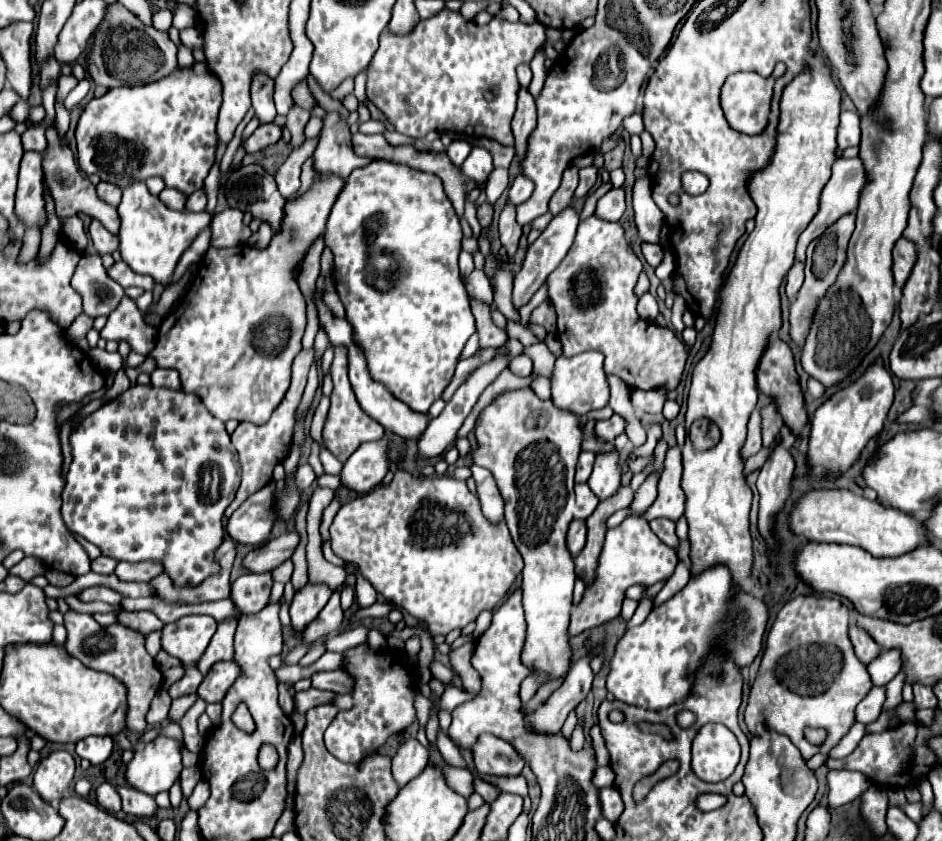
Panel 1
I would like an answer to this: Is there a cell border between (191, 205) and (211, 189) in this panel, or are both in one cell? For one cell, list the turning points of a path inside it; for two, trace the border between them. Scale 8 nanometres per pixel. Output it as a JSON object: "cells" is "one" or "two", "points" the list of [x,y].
{"cells":"two","points":[[202,189],[206,193],[207,198],[205,211]]}

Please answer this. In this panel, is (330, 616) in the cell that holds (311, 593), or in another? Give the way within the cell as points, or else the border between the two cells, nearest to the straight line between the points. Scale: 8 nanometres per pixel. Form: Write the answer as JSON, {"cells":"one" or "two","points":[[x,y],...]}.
{"cells":"two","points":[[300,634],[304,631],[304,628],[308,627],[308,624],[312,623],[312,620],[318,617],[322,608],[330,601],[333,591]]}

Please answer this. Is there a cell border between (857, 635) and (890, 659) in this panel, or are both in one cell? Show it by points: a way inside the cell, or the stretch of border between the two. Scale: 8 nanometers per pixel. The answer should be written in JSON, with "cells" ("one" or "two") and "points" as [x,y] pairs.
{"cells":"two","points":[[866,665],[869,664],[873,659],[876,659],[876,656],[880,655],[881,648]]}

